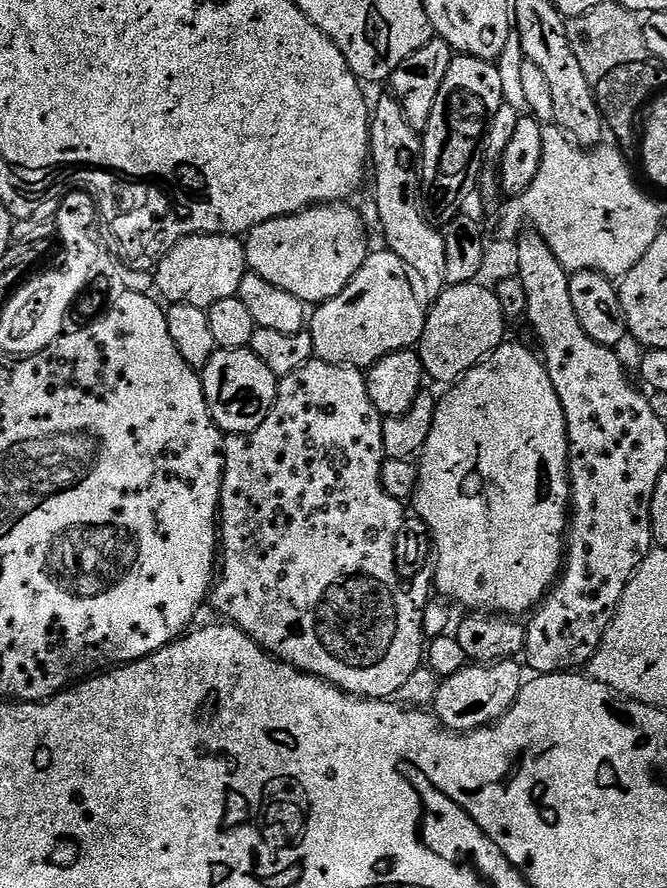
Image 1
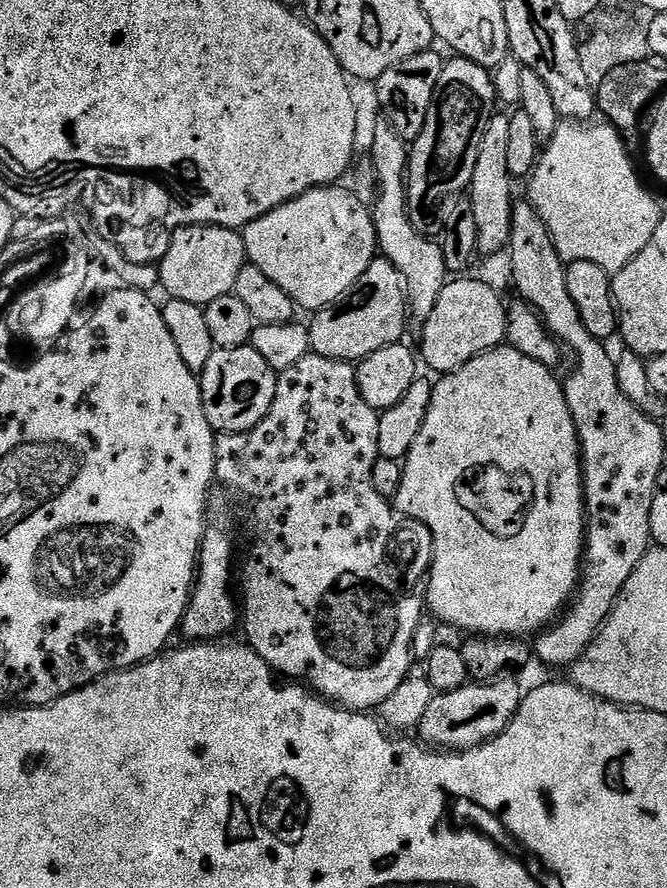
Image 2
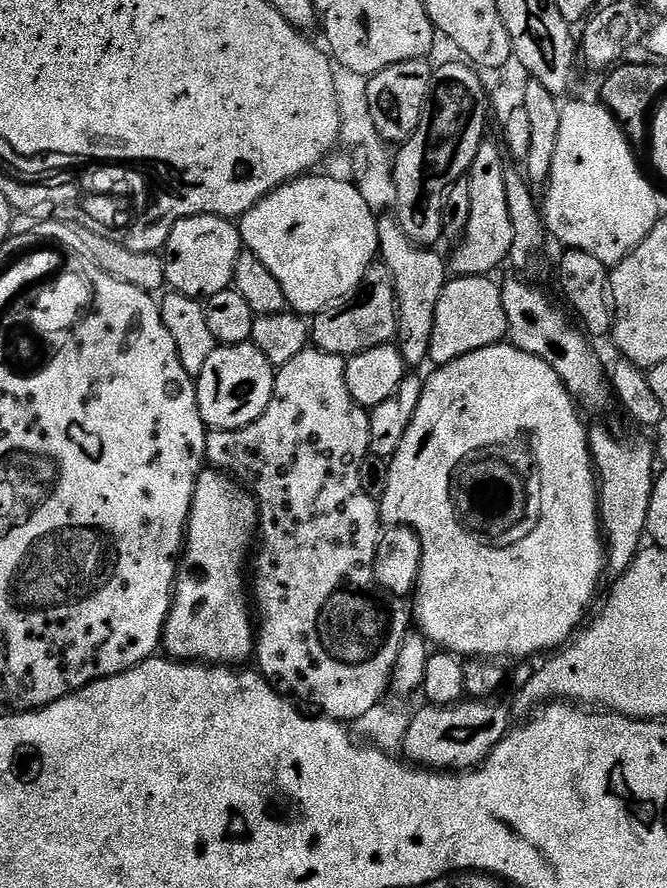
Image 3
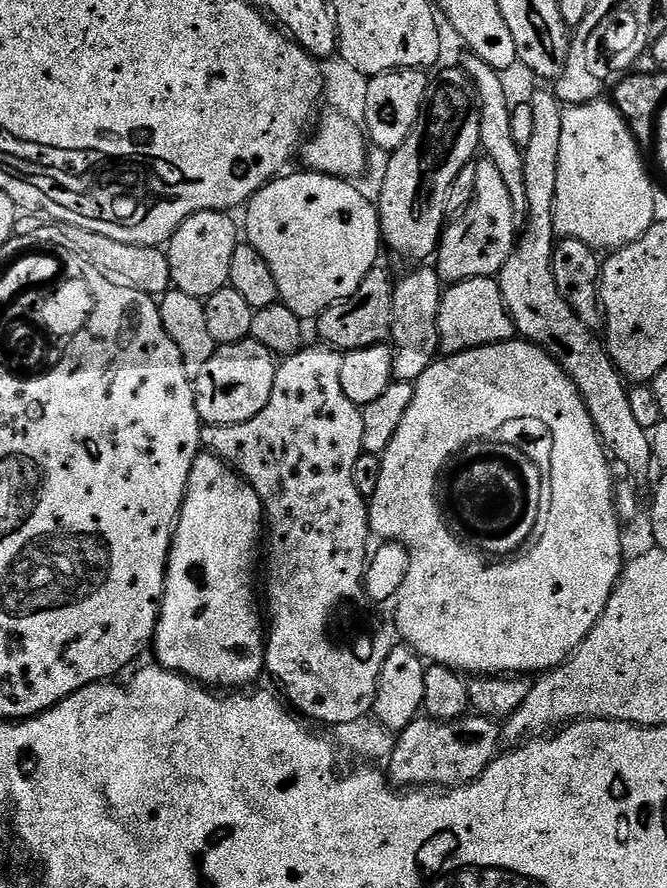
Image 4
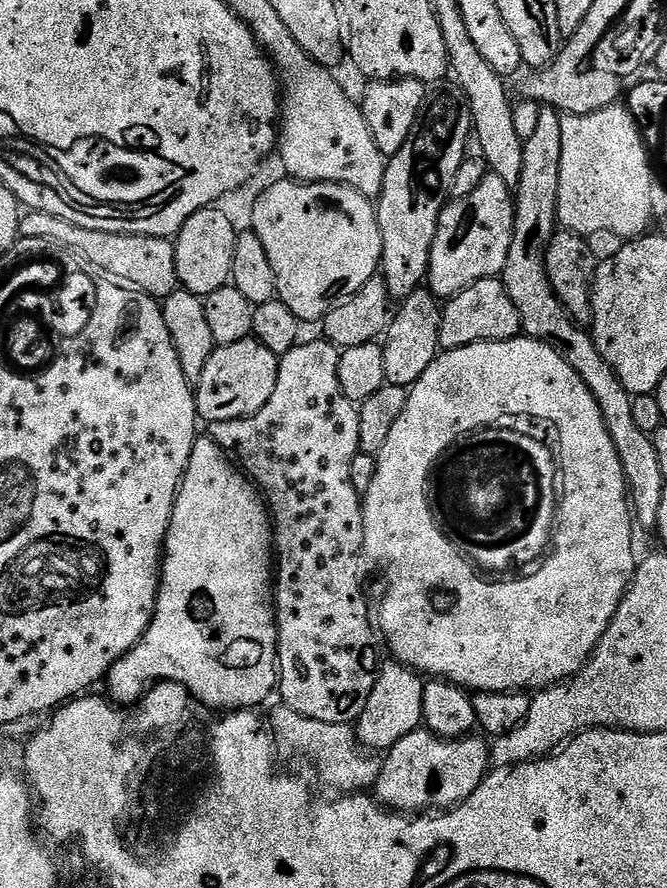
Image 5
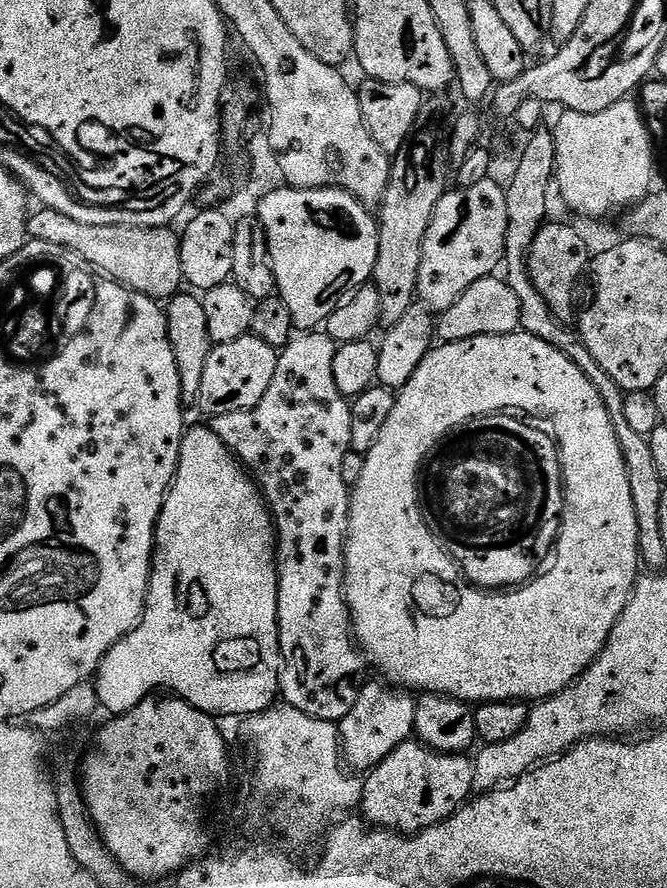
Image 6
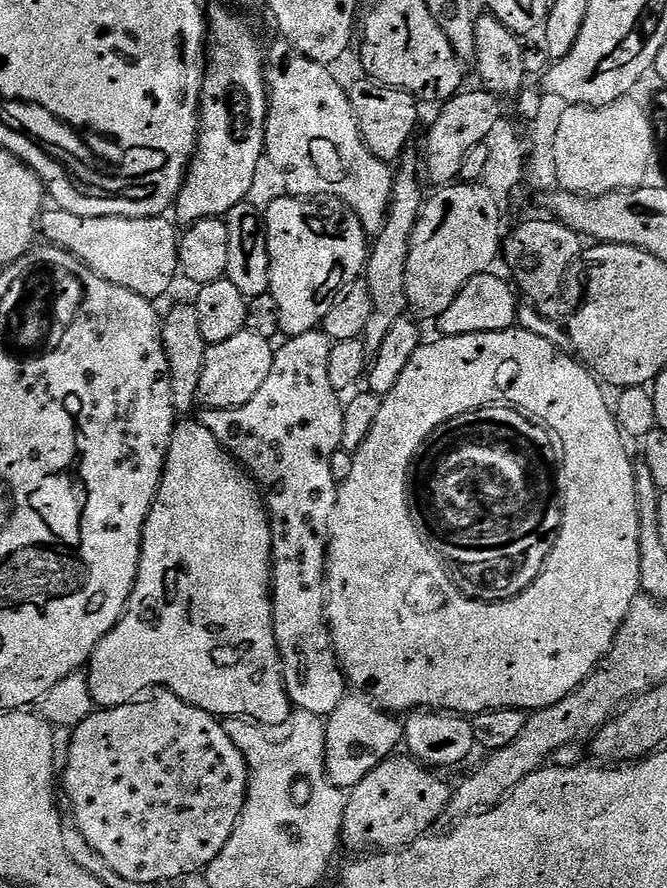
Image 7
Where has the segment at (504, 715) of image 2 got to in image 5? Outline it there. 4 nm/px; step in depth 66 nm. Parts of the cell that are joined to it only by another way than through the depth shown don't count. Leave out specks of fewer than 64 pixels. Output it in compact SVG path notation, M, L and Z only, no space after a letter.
M421 726L394 742L392 748L383 753L379 764L381 773L374 785L375 799L394 812L424 814L429 810L446 810L461 804L466 798L470 798L470 794L474 794L474 790L478 790L478 786L490 771L490 744L480 734L467 734L458 740L444 740Z

